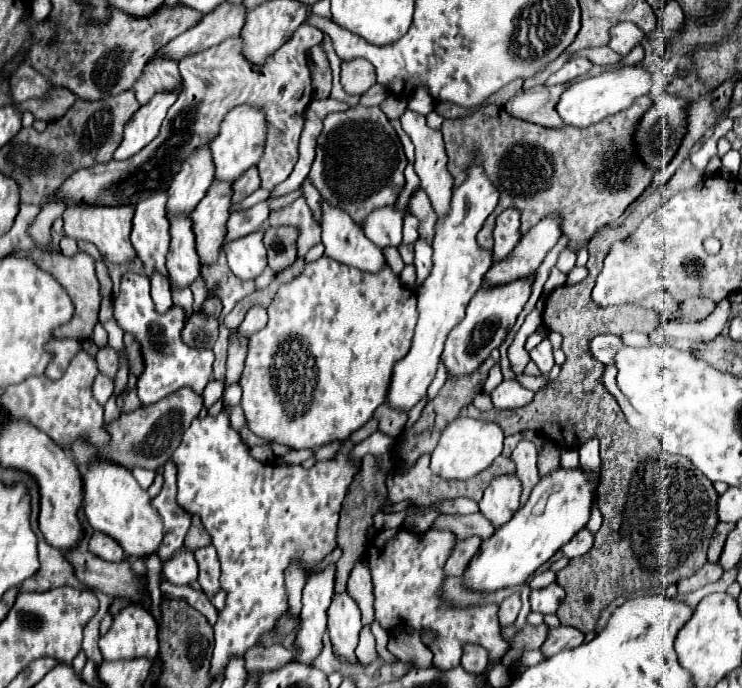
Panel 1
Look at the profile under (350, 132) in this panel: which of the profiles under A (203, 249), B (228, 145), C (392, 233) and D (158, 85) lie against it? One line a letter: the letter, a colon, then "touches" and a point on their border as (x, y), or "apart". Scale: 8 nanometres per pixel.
A: apart
B: apart
C: touches (375, 210)
D: apart

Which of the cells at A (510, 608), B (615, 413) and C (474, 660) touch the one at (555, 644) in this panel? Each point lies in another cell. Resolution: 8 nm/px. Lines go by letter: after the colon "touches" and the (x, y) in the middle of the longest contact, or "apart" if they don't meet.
A: apart
B: touches (573, 627)
C: apart

